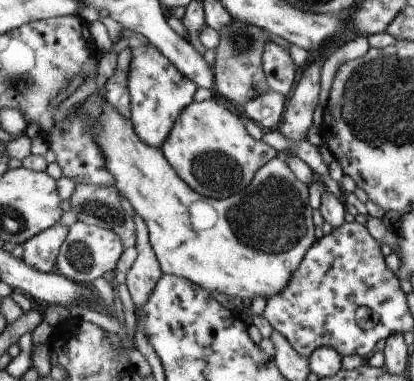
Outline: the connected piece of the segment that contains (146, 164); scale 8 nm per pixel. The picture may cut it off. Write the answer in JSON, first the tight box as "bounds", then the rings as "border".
{"bounds":[94,100,316,300],"border":[[[107,100],[105,107],[105,116],[94,127],[94,133],[98,135],[98,143],[106,155],[106,165],[116,177],[115,187],[129,200],[133,210],[146,219],[154,252],[165,274],[189,278],[209,292],[216,291],[240,299],[262,297],[267,300],[284,292],[306,251],[316,241],[312,209],[307,201],[308,187],[294,177],[286,163],[275,157],[262,165],[250,184],[231,197],[205,197],[178,176],[161,149],[146,145],[138,137],[131,119],[124,117]]]}

